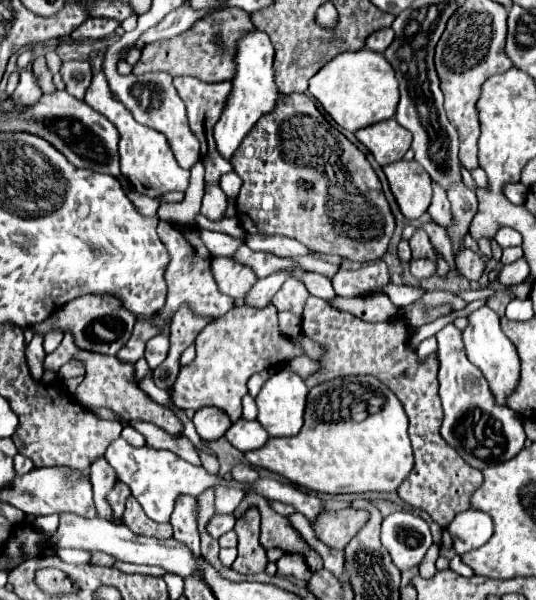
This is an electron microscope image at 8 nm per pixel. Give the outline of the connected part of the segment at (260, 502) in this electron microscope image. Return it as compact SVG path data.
M246 491L244 499L240 501L240 505L234 511L236 519L244 515L244 509L248 509L248 505L256 505L260 509L260 515L262 515L260 545L262 547L280 547L284 553L298 553L298 555L302 555L306 559L306 565L310 567L312 573L316 573L316 571L322 569L322 557L306 543L306 539L290 525L290 521L286 517L278 515L270 507L270 503L268 503L266 497L258 495L254 491Z

